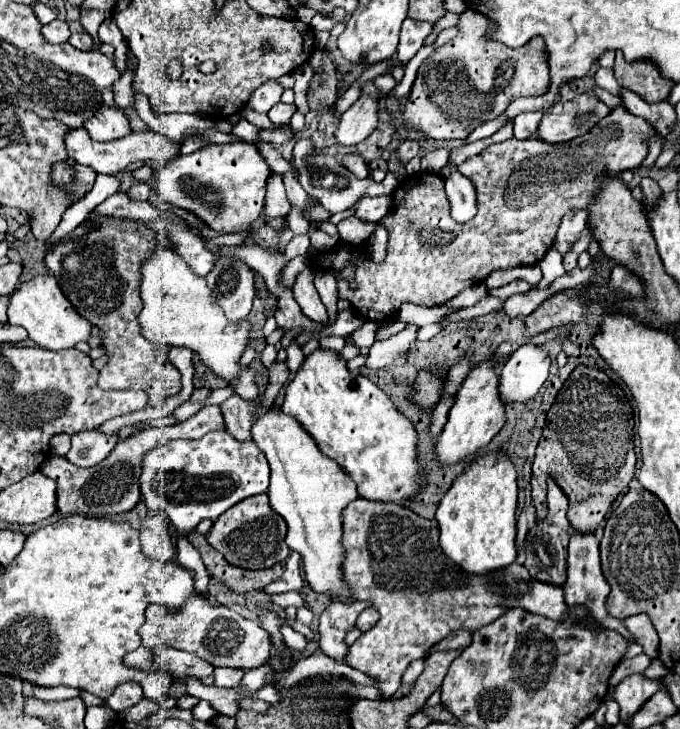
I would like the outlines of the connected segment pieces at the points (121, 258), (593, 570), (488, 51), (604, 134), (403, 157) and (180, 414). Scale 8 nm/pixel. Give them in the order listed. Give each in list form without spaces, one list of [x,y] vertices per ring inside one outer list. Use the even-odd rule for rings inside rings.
[[[111,215],[89,217],[95,225],[79,239],[63,241],[47,249],[45,267],[57,277],[61,291],[73,303],[73,307],[101,329],[103,345],[111,355],[105,369],[99,375],[99,387],[105,390],[145,389],[151,395],[151,405],[161,405],[163,399],[177,395],[181,389],[181,375],[169,361],[169,347],[151,343],[143,337],[139,327],[139,313],[143,301],[139,295],[141,287],[141,265],[159,249],[167,247],[177,251],[177,245],[155,233],[143,221],[121,219]]]
[[[575,531],[569,539],[569,559],[567,559],[567,581],[563,585],[565,591],[565,601],[569,605],[583,605],[591,611],[591,615],[595,615],[595,619],[599,619],[599,623],[605,623],[607,629],[615,629],[627,640],[635,641],[634,637],[625,629],[625,626],[619,619],[611,617],[605,609],[605,599],[609,595],[609,585],[601,573],[601,563],[599,563],[599,539],[595,537],[595,533],[579,533]]]
[[[465,11],[459,21],[459,35],[439,47],[417,71],[417,79],[413,83],[411,95],[407,99],[403,111],[403,125],[409,131],[419,131],[429,139],[465,139],[477,125],[499,117],[511,101],[523,95],[541,95],[549,85],[549,65],[547,65],[547,47],[541,37],[531,39],[521,49],[509,49],[503,43],[487,39],[485,33],[491,31],[493,23],[487,15],[479,15],[479,11]]]
[[[623,105],[615,107],[605,119],[601,119],[589,133],[575,137],[565,143],[545,143],[539,137],[531,137],[525,141],[507,139],[497,145],[489,145],[479,155],[470,157],[460,166],[460,172],[470,177],[476,190],[477,213],[473,221],[461,225],[451,219],[449,199],[443,189],[443,181],[435,173],[415,173],[403,181],[393,193],[393,211],[383,217],[383,223],[389,231],[387,259],[383,265],[375,265],[371,259],[359,259],[355,281],[357,289],[351,289],[347,281],[339,277],[341,269],[351,257],[365,257],[367,251],[353,251],[349,245],[339,245],[331,251],[319,253],[317,263],[321,269],[331,269],[339,281],[339,297],[349,299],[351,305],[359,311],[363,319],[383,321],[385,317],[395,317],[403,303],[415,303],[421,307],[437,307],[443,305],[453,295],[461,293],[469,287],[469,279],[481,283],[491,271],[511,269],[519,265],[535,265],[543,259],[543,255],[553,247],[559,223],[567,211],[585,209],[593,203],[597,195],[595,177],[607,169],[609,175],[617,175],[623,169],[635,169],[641,165],[649,151],[649,141],[657,135],[655,127],[643,119],[633,117]]]
[[[407,139],[407,141],[403,141],[403,143],[395,149],[395,153],[397,153],[397,157],[399,157],[399,163],[401,163],[401,165],[407,165],[407,163],[419,153],[419,143],[417,143],[415,139]]]
[[[183,403],[181,407],[177,407],[177,409],[173,411],[171,417],[173,417],[175,421],[185,421],[185,419],[189,419],[189,417],[191,417],[195,411],[199,411],[199,409],[201,409],[201,407],[195,407],[195,405],[191,405],[191,403]]]

